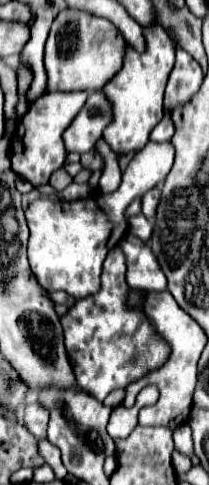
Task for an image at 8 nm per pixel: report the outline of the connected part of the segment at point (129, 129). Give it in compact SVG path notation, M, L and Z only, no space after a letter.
M154 26L154 30L144 30L146 36L146 52L140 54L134 48L126 50L124 66L120 74L110 80L104 90L114 98L114 122L106 128L104 140L116 154L128 154L130 150L140 150L146 146L148 136L152 128L162 120L164 108L162 108L162 98L164 98L164 88L168 82L168 76L174 68L174 44L166 30L162 26Z

